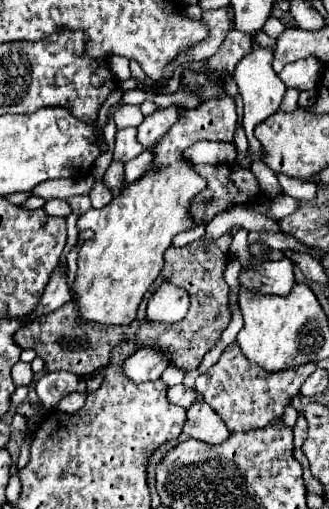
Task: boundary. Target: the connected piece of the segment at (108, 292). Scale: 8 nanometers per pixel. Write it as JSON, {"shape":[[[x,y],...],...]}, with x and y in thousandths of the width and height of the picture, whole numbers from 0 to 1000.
{"shape":[[[678,185],[666,196],[629,196],[593,216],[562,216],[538,244],[477,279],[477,338],[447,338],[429,354],[386,361],[374,381],[307,413],[271,413],[240,432],[240,448],[277,448],[289,464],[258,472],[234,507],[234,542],[222,554],[222,585],[240,609],[240,633],[295,633],[325,640],[380,640],[410,629],[435,578],[495,527],[495,495],[520,483],[526,464],[587,448],[568,417],[587,385],[629,369],[629,358],[587,338],[587,326],[550,306],[562,291],[605,275],[708,279],[720,248],[714,200]]]}

